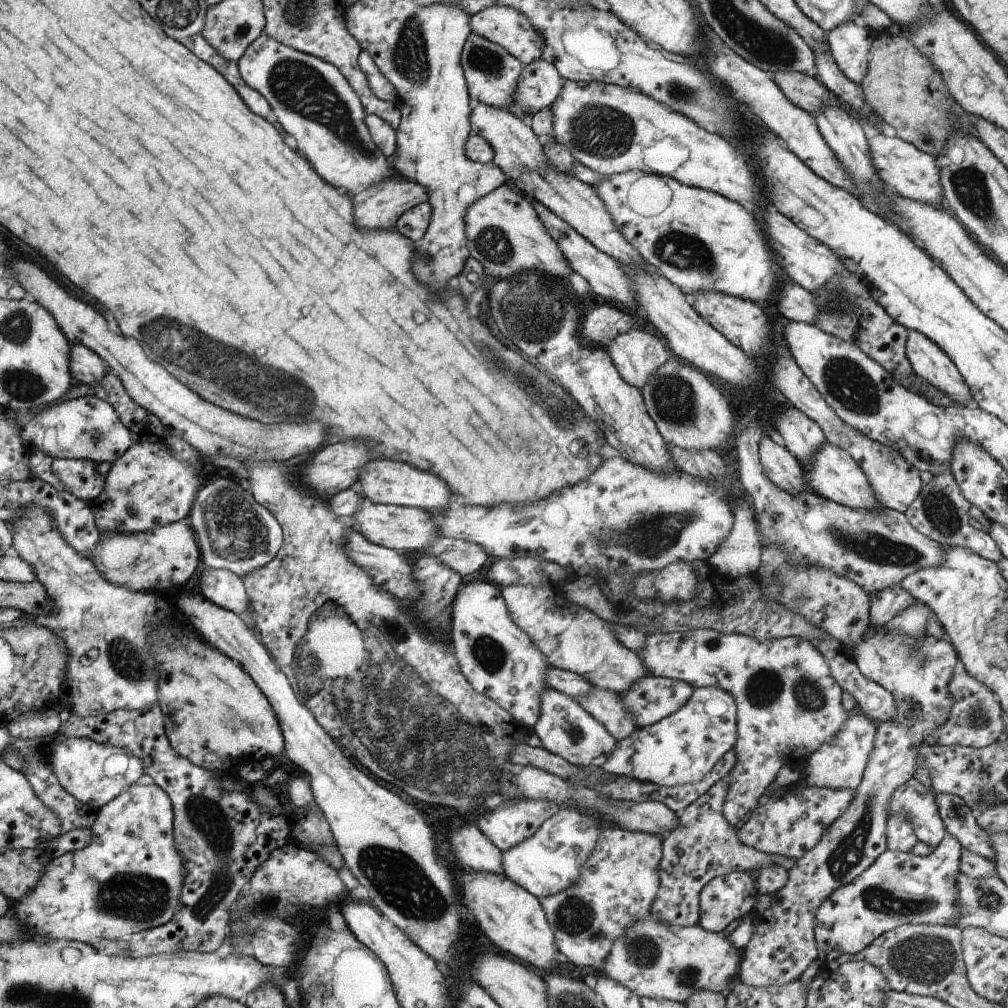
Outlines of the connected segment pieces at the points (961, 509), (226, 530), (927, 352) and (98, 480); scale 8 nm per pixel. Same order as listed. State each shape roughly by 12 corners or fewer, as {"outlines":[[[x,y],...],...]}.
{"outlines":[[[950,469],[904,513],[940,546],[1003,557]],[[238,478],[202,486],[187,520],[206,567],[244,579],[280,524]],[[907,329],[905,353],[915,374],[959,406],[972,394],[950,357]],[[56,459],[68,492],[88,503],[105,487],[89,460]]]}

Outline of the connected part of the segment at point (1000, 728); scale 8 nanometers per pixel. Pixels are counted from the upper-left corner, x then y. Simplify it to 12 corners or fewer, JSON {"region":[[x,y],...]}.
{"region":[[962,662],[949,719],[925,741],[979,749],[1004,736],[995,694]]}

